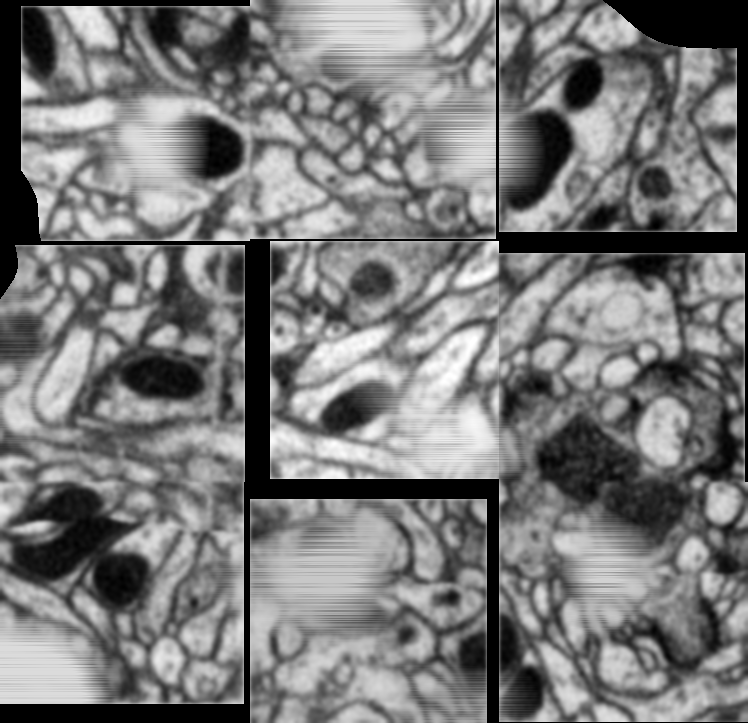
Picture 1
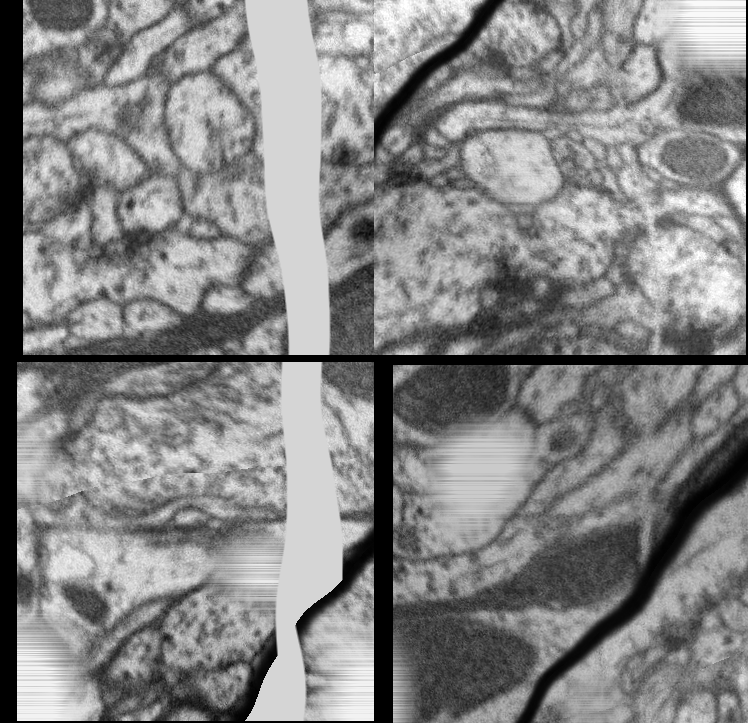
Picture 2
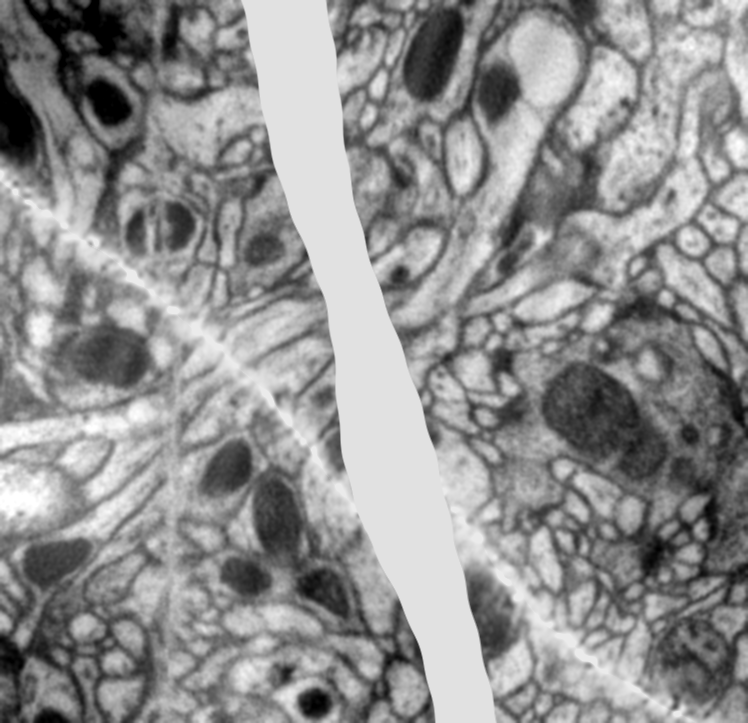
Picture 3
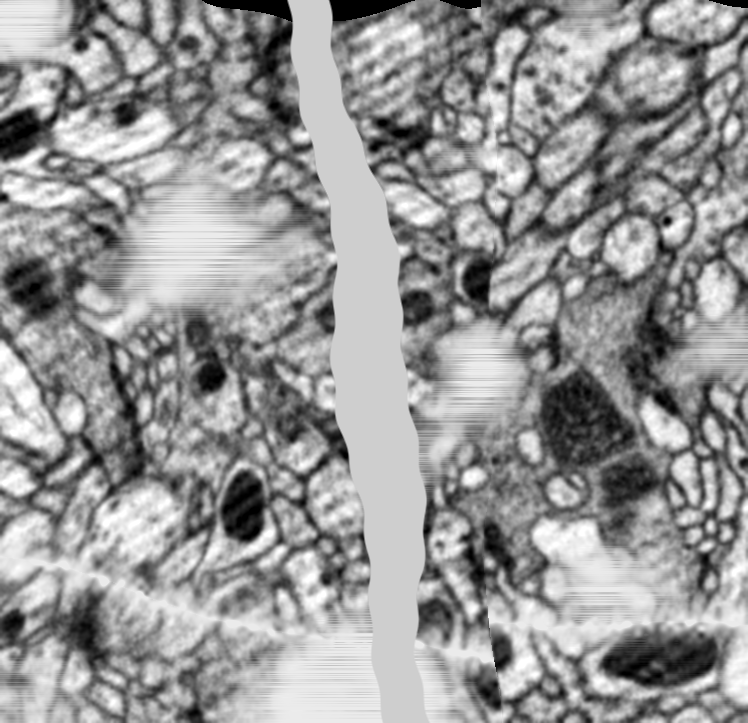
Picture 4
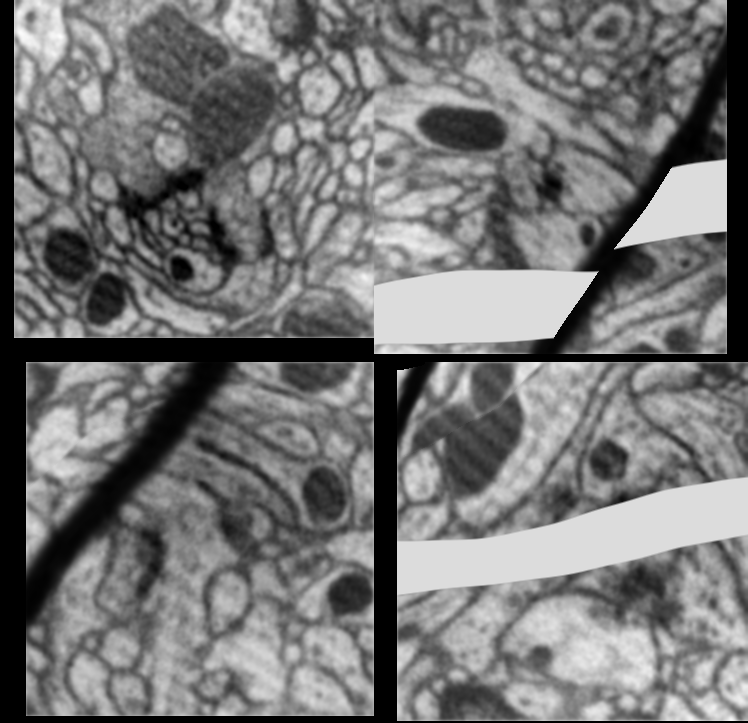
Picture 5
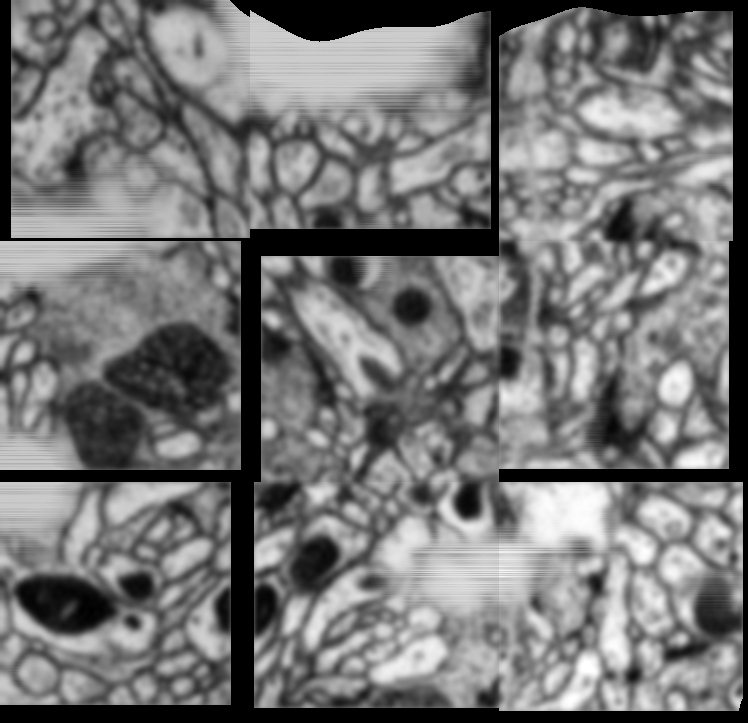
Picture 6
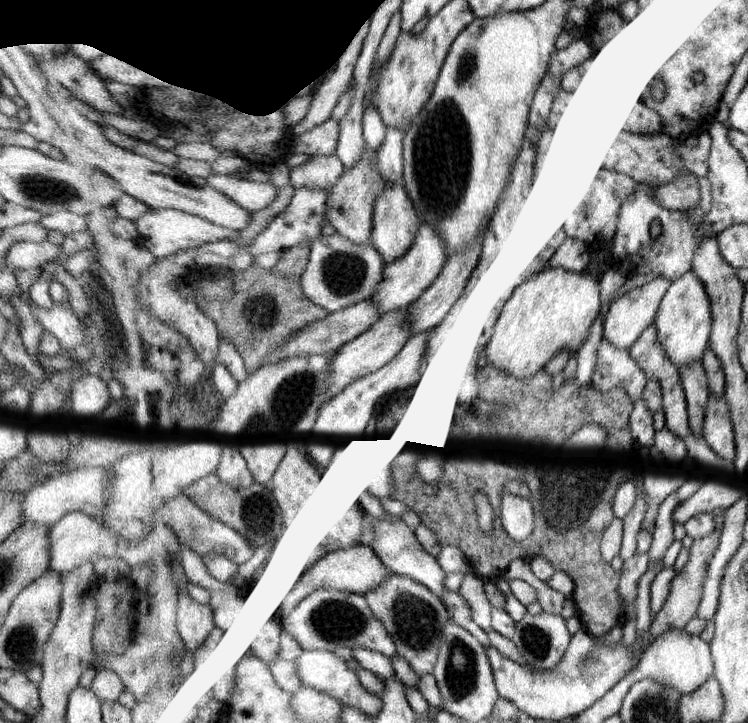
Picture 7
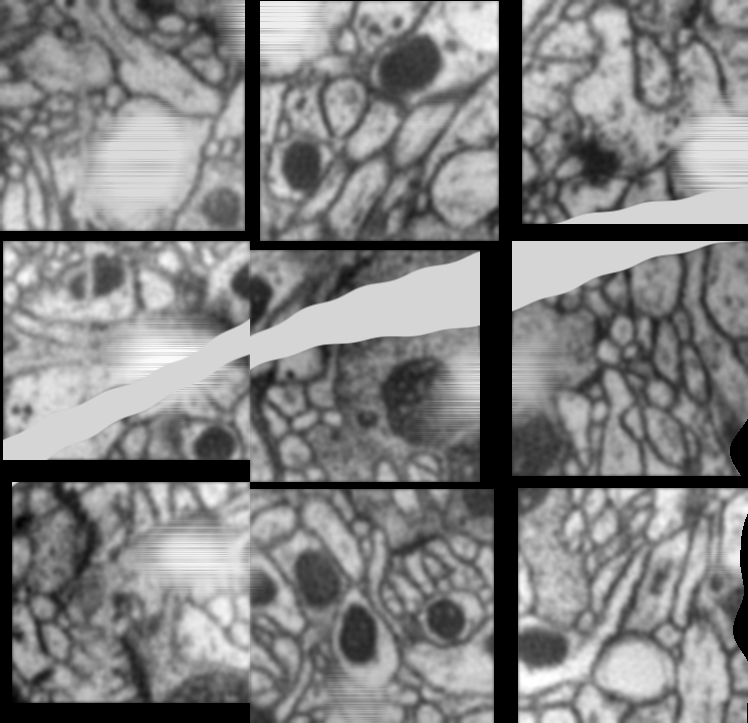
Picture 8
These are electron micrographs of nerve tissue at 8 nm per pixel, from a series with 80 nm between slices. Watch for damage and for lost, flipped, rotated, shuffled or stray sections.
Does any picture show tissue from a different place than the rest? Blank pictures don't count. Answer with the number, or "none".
2

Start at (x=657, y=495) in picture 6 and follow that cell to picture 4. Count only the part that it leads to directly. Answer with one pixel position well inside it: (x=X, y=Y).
(x=27, y=531)

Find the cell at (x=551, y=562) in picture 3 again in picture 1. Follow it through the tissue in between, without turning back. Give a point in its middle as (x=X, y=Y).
(x=570, y=615)

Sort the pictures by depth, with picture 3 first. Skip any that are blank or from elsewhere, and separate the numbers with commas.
3, 1, 5, 7, 8, 6, 4

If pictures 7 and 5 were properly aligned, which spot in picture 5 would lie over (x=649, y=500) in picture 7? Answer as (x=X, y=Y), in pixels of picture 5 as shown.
(x=305, y=127)

